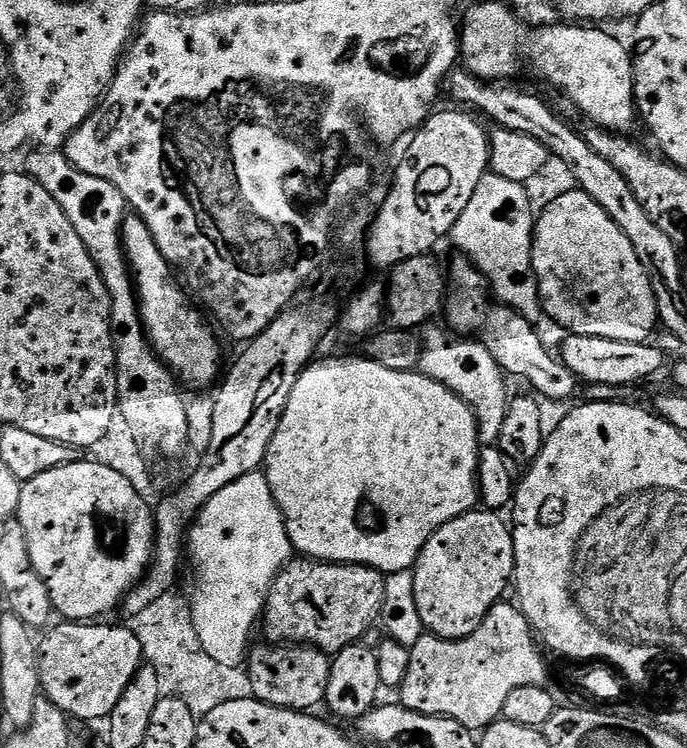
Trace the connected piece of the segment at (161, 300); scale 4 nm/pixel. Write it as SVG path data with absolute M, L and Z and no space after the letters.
M125 215L124 251L128 254L136 285L136 298L140 301L140 317L143 318L144 329L148 331L148 338L152 341L152 349L160 355L160 359L168 365L172 375L185 389L208 388L212 383L215 385L222 376L220 344L204 325L204 320L200 317L201 309L193 303L183 287L180 289L176 285L177 277L172 265L168 263L162 250L158 250L148 223L138 215Z

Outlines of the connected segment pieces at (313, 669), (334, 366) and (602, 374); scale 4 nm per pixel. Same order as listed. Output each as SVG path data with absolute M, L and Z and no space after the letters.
M263 642L251 649L246 671L252 683L252 694L263 704L311 713L325 703L326 686L330 682L332 662L327 652L311 646L277 646Z
M336 356L333 360L316 358L304 369L302 375L294 382L294 390L290 390L290 398L278 422L278 430L268 447L268 457L264 459L262 472L267 476L270 490L278 502L280 513L284 516L284 525L288 528L292 547L301 557L329 564L360 564L363 568L374 568L385 574L407 572L415 565L420 557L420 551L438 529L446 526L446 522L477 507L476 465L480 462L482 447L480 431L472 407L446 386L426 378L418 370L399 372L387 369L374 360L360 356L359 358L356 356Z
M593 336L563 337L558 359L564 367L576 375L577 381L588 384L609 384L612 388L624 388L627 384L640 384L651 376L656 376L664 368L664 352L655 348L652 342L618 342L610 338L594 338Z

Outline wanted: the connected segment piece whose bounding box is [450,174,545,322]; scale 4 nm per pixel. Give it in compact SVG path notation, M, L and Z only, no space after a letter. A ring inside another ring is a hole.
M489 174L478 182L478 190L474 198L470 198L470 206L462 210L458 222L451 230L450 240L457 244L459 251L467 256L476 269L488 280L488 287L495 299L503 307L512 308L533 322L545 319L544 306L540 302L540 287L536 284L536 275L532 269L532 234L536 231L537 213L532 212L532 200L528 197L529 189L518 182L510 182L510 178L502 178Z

